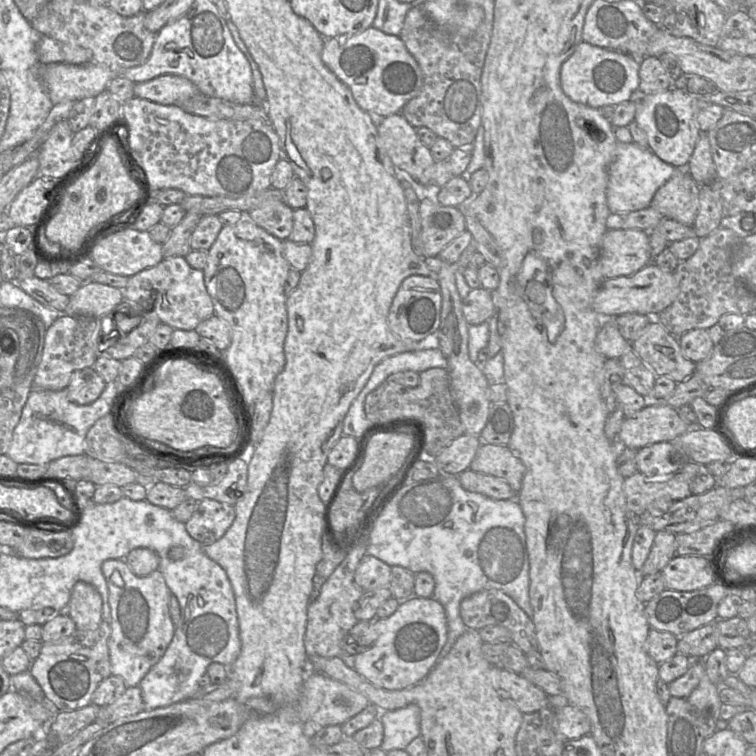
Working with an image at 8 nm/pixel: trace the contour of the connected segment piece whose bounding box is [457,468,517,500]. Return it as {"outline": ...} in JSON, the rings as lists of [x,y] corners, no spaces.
{"outline":[[[468,470],[458,476],[461,486],[469,491],[495,500],[516,499],[517,492],[502,478]]]}

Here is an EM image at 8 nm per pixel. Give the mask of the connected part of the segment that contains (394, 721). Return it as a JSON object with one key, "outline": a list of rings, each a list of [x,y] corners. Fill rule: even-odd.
{"outline":[[[409,704],[397,710],[381,710],[380,721],[384,737],[379,747],[384,752],[405,750],[409,743],[421,735],[420,708]]]}

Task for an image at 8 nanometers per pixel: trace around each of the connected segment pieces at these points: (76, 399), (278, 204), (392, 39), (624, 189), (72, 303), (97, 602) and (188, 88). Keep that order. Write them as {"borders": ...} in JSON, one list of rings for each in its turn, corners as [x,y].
{"borders":[[[[86,367],[73,372],[66,387],[68,399],[78,405],[95,401],[106,386],[104,379],[93,367]]],[[[281,200],[265,202],[246,213],[248,219],[281,240],[289,240],[294,224],[293,215],[294,210]]],[[[373,26],[348,37],[328,38],[324,40],[321,51],[324,65],[350,90],[357,105],[376,120],[400,113],[404,105],[415,97],[422,86],[422,73],[413,56],[407,51],[397,35],[385,34]]],[[[627,126],[614,128],[614,134],[618,142],[614,159],[608,167],[606,199],[611,214],[627,214],[649,207],[656,191],[678,168],[661,160],[650,149],[635,144]]],[[[82,282],[80,288],[69,296],[69,304],[61,314],[100,317],[124,301],[118,288],[98,282]]],[[[78,581],[74,585],[66,612],[77,629],[95,630],[102,620],[102,599],[98,590],[91,584]]],[[[169,74],[134,85],[134,97],[166,106],[180,105],[198,93],[197,87],[187,78]]]]}

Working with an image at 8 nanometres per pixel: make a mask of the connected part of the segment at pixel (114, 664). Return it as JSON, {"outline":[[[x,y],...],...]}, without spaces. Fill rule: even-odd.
{"outline":[[[109,559],[101,566],[109,590],[111,635],[108,640],[112,675],[124,679],[127,688],[138,686],[170,645],[175,625],[172,622],[170,592],[161,571],[145,577],[135,575],[125,559]]]}

